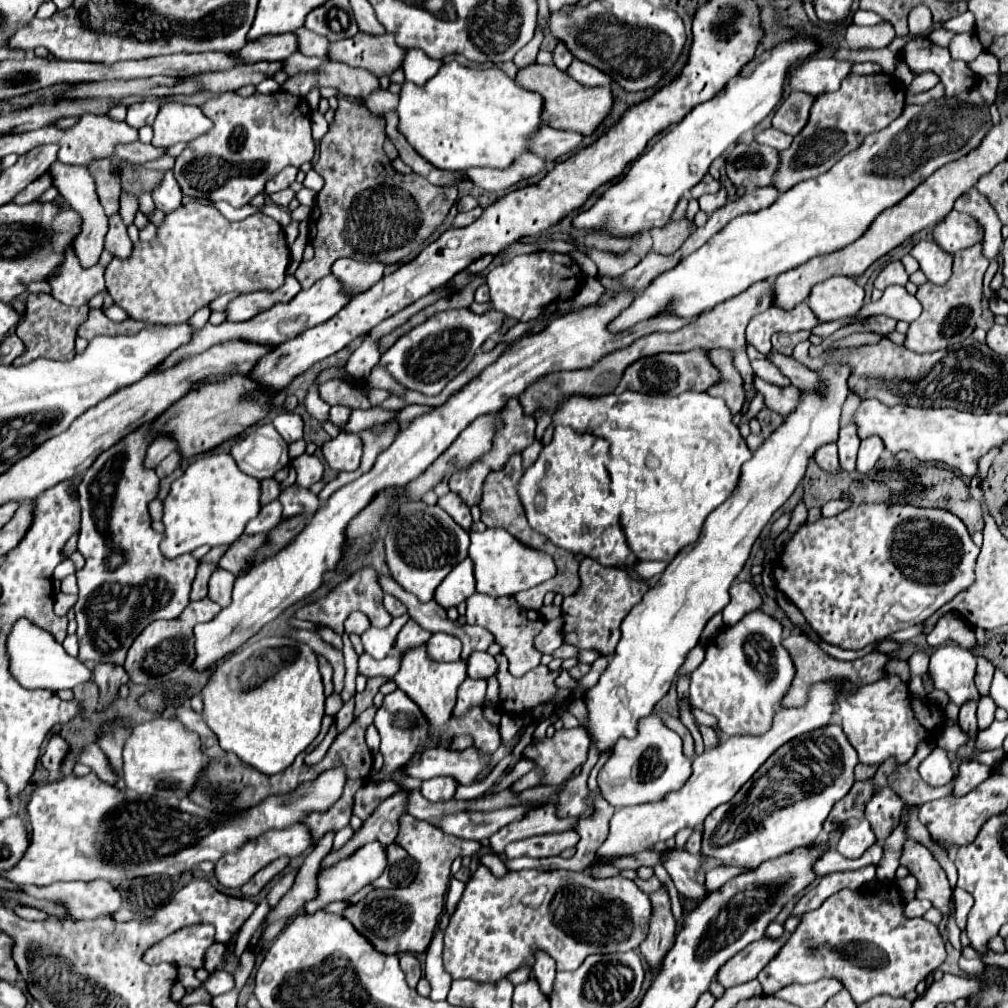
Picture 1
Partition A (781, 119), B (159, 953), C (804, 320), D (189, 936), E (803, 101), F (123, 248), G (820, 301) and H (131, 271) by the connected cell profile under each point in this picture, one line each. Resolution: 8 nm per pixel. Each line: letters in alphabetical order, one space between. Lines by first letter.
A E
B D
C
F
G
H

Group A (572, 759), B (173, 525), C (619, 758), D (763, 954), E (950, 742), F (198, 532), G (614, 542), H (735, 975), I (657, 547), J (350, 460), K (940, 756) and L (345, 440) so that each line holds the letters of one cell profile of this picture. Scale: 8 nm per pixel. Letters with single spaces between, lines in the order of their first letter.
A
B F
C
D H
E
G
I
J L
K

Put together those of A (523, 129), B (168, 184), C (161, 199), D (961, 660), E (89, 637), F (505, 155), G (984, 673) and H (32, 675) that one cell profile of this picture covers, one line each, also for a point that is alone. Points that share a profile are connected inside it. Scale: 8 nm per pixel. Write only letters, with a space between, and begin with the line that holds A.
A F
B C
D
E
G
H

